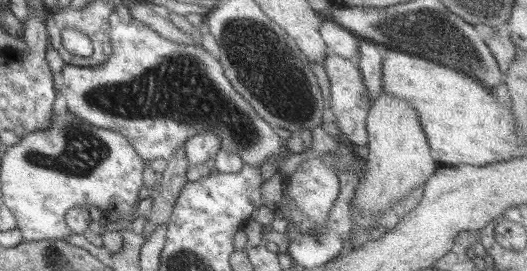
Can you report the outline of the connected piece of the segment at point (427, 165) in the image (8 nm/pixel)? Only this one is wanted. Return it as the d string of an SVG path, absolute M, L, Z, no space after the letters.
M385 92L372 101L366 120L368 132L367 149L369 155L363 161L363 179L351 199L351 216L355 227L351 229L353 239L345 239L345 248L339 254L345 254L353 248L368 243L369 231L377 227L377 214L391 208L391 203L405 194L411 194L417 186L423 185L435 173L437 161L431 155L431 146L427 143L426 134L419 122L419 113L412 108L411 103L403 99L393 98Z

